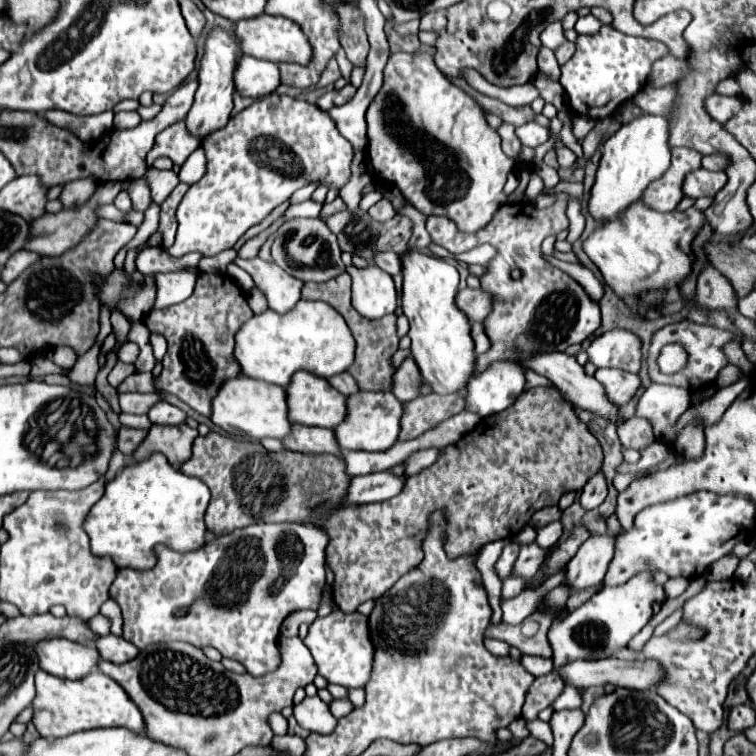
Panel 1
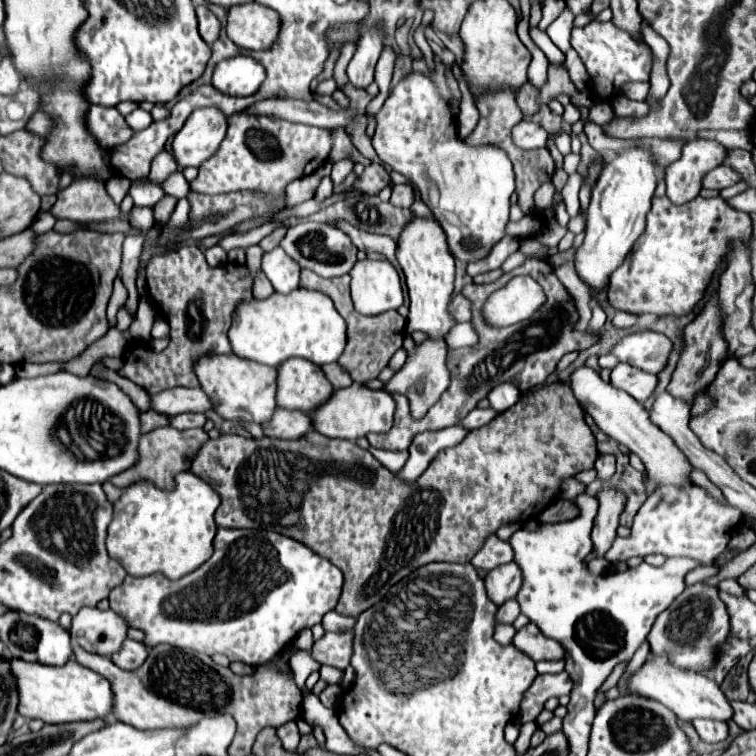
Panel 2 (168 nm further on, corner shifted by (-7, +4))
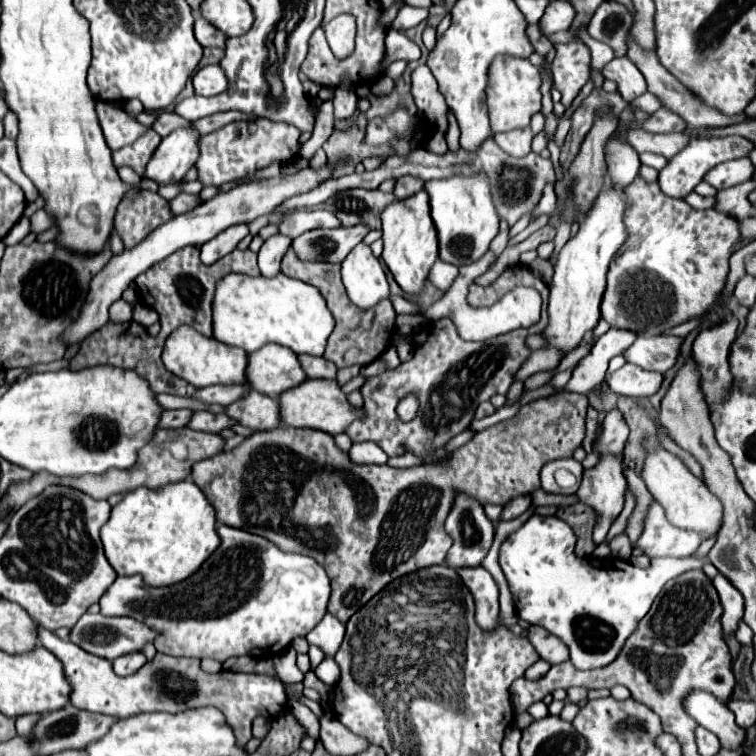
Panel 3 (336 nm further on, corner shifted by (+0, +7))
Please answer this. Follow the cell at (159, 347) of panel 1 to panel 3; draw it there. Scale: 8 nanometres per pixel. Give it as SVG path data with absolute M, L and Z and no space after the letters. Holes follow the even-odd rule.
M137 305L137 307L133 309L133 321L137 321L137 323L143 325L143 327L151 327L153 323L159 321L159 315L157 315L155 309L151 309L151 307L147 307L147 305Z

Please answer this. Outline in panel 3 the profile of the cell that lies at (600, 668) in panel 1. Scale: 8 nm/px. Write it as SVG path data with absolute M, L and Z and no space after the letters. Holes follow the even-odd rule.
M691 689L683 697L683 709L701 727L713 731L721 739L723 747L737 749L743 743L745 731L735 725L733 711L723 701L719 701L713 693L705 689Z

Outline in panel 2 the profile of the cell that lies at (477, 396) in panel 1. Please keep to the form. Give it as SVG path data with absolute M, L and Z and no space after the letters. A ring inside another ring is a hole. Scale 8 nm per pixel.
M514 382L500 384L500 386L496 386L496 388L488 394L488 400L490 400L492 408L498 410L498 412L504 412L504 410L508 410L510 406L514 406L518 398L520 398L520 390L518 390L518 386L516 386Z

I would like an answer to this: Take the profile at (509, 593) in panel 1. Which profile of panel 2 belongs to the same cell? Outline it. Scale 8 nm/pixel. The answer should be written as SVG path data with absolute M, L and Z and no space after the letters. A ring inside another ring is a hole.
M508 600L496 612L496 624L514 624L520 614L520 604L516 600Z

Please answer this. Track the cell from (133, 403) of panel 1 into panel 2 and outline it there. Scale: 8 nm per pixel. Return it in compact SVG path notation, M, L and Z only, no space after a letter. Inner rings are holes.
M172 388L152 396L152 408L176 416L182 412L206 412L212 410L212 400L200 388Z

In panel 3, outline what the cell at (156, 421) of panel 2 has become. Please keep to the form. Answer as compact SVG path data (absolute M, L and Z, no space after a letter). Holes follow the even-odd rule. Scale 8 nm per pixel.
M173 409L173 411L163 411L161 419L157 423L157 427L185 427L185 423L189 421L189 417L193 415L191 409Z

